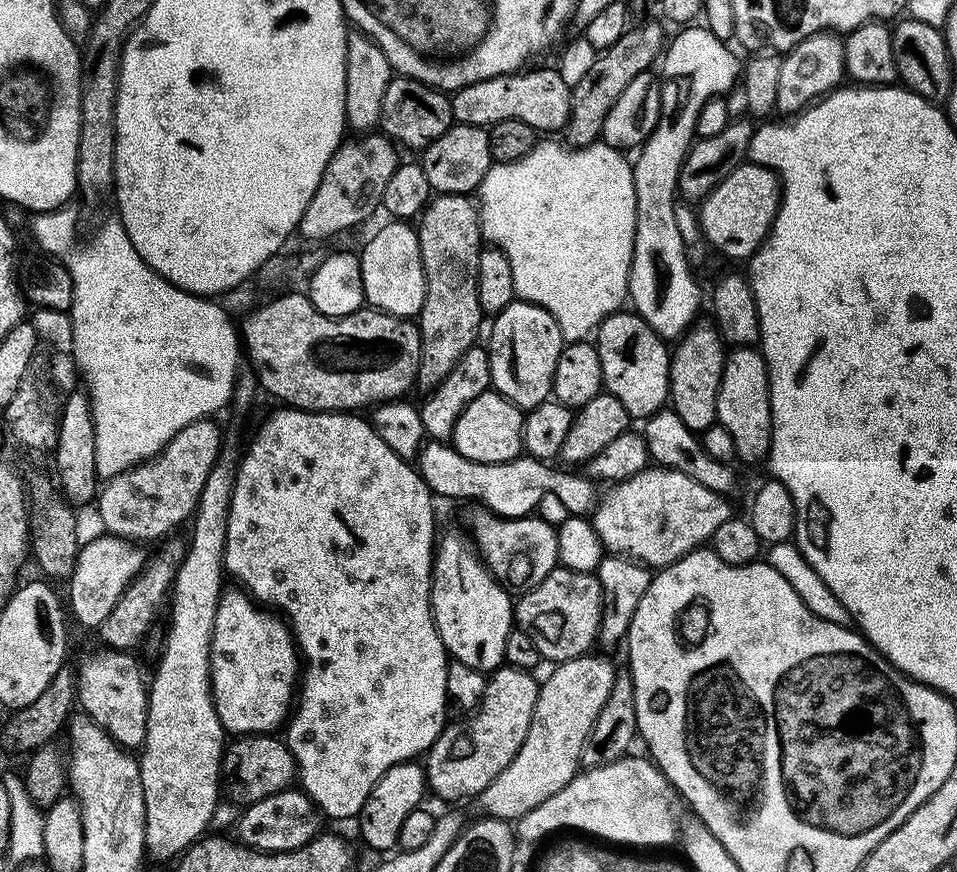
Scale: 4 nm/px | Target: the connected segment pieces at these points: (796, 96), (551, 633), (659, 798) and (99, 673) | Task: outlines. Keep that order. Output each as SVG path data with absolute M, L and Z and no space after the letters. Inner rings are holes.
M835 32L814 34L783 53L780 65L782 70L778 81L776 112L799 114L805 108L815 104L817 100L827 96L829 92L841 87L846 76L843 39Z
M563 566L553 568L538 586L527 589L514 604L514 624L538 646L545 661L573 660L585 655L591 644L597 643L602 622L604 595L600 579L590 572L570 570Z
M625 754L619 760L596 767L585 767L577 771L576 777L558 794L546 798L534 810L530 810L525 816L521 816L515 825L514 832L521 841L540 840L559 828L577 828L580 832L589 832L592 836L601 836L601 841L611 842L616 846L632 846L628 844L645 844L648 848L656 848L659 844L668 844L672 839L677 839L678 824L676 828L676 808L672 805L674 789L669 784L663 772L656 767L651 759L643 755L632 756Z
M100 646L97 652L92 652L76 673L76 694L83 715L89 716L110 738L120 743L121 748L136 750L141 747L146 738L148 725L148 694L146 676L140 673L140 664L128 650L117 650Z

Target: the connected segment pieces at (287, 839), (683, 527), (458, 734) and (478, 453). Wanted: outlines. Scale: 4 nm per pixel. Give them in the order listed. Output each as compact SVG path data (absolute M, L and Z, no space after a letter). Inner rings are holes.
M298 788L284 789L269 798L247 805L238 820L237 839L245 847L262 852L289 852L300 849L320 834L324 823L319 809L305 793Z
M649 466L609 488L592 514L600 543L609 553L629 555L654 570L668 567L707 543L734 514L725 495L670 468Z
M501 666L488 676L482 702L465 718L445 723L440 736L423 757L427 787L444 800L464 800L480 793L510 766L518 754L534 714L540 684L531 671Z
M493 390L483 392L458 414L450 443L462 458L470 458L470 462L510 462L521 455L524 446L524 417L521 408L506 397Z

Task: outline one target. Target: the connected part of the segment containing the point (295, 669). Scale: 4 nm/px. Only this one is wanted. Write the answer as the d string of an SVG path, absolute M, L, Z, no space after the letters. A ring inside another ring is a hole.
M225 591L216 604L214 630L210 646L212 704L225 733L233 737L272 734L289 719L294 708L294 689L302 672L302 657L292 639L292 629L275 611L265 610L247 591Z

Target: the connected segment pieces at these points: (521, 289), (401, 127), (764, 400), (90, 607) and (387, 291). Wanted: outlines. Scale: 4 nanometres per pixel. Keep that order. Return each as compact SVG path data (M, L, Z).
M540 142L530 150L530 154L526 154L514 162L509 164L493 163L492 167L488 169L486 178L482 178L478 189L480 230L483 239L489 245L501 248L506 254L506 258L510 258L510 271L514 274L514 290L517 297L521 300L529 300L531 304L542 306L542 310L549 312L557 322L565 343L581 343L599 327L605 317L619 311L627 301L629 268L633 256L634 234L636 233L638 199L634 192L631 161L627 161L623 157L625 155L619 149L612 148L603 142L590 144L588 147L579 150L573 150L563 143L560 144Z
M397 75L390 86L386 86L378 128L397 145L405 144L408 148L423 150L430 141L436 140L446 129L451 128L453 123L451 99L440 89L402 75Z
M733 347L725 355L722 382L718 386L716 418L734 438L736 460L744 464L767 461L772 445L772 407L768 397L768 363L755 347Z
M99 534L88 545L86 543L79 549L76 555L75 564L73 566L68 585L68 600L66 596L66 604L70 609L70 614L76 618L77 622L84 628L99 629L100 624L106 618L106 614L110 614L110 610L114 610L114 606L118 602L118 598L123 594L126 585L132 581L132 577L144 567L146 563L146 555L139 543L131 540L123 540L121 536L111 534Z
M388 222L385 228L380 228L364 244L364 249L359 249L360 265L362 266L362 286L364 299L371 307L389 312L392 316L401 318L419 317L420 307L424 301L424 271L420 247L416 237L416 228L408 222Z

